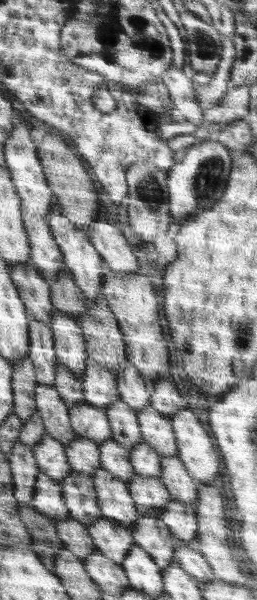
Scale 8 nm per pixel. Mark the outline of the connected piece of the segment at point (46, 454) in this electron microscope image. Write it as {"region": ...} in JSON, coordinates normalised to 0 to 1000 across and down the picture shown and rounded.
{"region":[[[183,725],[140,742],[132,757],[167,787],[183,787],[241,808],[241,802],[292,783],[261,758],[265,743]]]}

